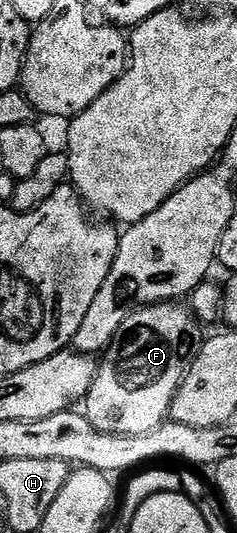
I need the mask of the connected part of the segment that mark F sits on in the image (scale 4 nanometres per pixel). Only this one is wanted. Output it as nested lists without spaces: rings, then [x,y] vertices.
[[[178,300],[157,302],[154,306],[145,306],[129,314],[124,324],[120,324],[120,332],[116,332],[114,341],[101,355],[94,383],[84,399],[84,413],[92,428],[124,436],[144,436],[160,428],[169,419],[172,400],[200,352],[204,341],[201,329],[203,327],[194,317],[193,310]]]

